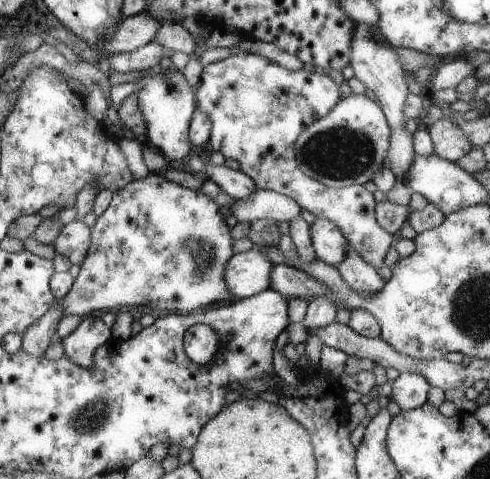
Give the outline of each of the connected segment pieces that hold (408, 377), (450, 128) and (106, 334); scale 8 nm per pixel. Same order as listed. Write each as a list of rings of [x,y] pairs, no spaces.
[[[400,373],[393,381],[392,401],[400,406],[401,410],[412,410],[427,402],[428,390],[431,384],[424,376],[418,373]]]
[[[448,119],[438,120],[428,125],[428,128],[430,136],[433,137],[434,152],[440,158],[456,163],[473,148],[460,126]]]
[[[102,319],[83,320],[77,328],[62,339],[67,357],[82,368],[94,368],[96,348],[110,339],[110,329]]]

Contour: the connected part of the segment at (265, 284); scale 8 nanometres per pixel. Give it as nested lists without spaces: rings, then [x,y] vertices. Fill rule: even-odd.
[[[259,248],[233,254],[226,263],[226,284],[233,299],[256,296],[271,288],[274,264]]]

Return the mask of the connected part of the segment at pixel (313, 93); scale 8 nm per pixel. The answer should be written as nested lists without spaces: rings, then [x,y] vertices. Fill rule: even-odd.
[[[240,53],[204,67],[200,73],[200,86],[196,97],[197,110],[208,114],[212,122],[209,141],[214,151],[222,153],[225,159],[236,160],[240,164],[240,171],[255,181],[258,189],[271,190],[287,196],[314,216],[337,224],[349,241],[349,246],[354,246],[354,250],[363,256],[370,266],[374,266],[376,270],[384,266],[384,258],[394,238],[376,220],[373,193],[364,185],[353,185],[343,190],[330,188],[313,177],[306,176],[299,165],[299,155],[296,153],[298,136],[305,128],[328,115],[340,102],[340,88],[332,78],[328,78],[325,72],[304,68],[288,70],[264,56]]]

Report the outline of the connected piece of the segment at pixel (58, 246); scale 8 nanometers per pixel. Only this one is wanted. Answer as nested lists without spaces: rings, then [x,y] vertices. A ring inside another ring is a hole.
[[[73,220],[62,227],[52,248],[68,258],[72,265],[80,266],[88,254],[90,243],[91,228],[81,220]]]

